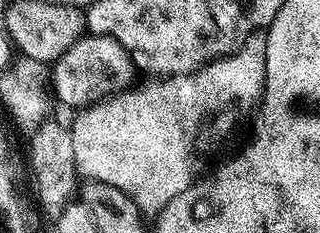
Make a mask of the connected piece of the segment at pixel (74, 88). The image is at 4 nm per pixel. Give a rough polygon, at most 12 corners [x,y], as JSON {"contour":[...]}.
{"contour":[[83,35],[52,62],[54,98],[88,107],[128,86],[130,54]]}

